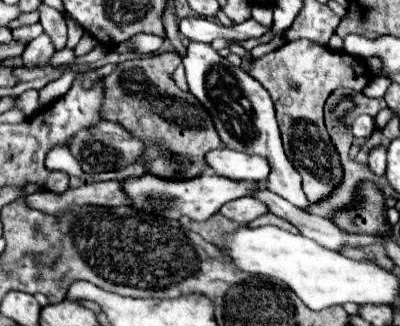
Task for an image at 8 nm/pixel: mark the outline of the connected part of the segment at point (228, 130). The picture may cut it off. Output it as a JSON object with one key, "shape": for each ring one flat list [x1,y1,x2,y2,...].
{"shape":[[190,42,188,54,182,60,182,64,186,68,188,90,212,114,214,126,216,126,222,142,228,144,228,148,232,148,232,150,264,156,272,168,272,172,266,180,268,190,276,192,278,196,282,196,290,204,306,210,310,206,310,202,302,192,300,174,296,172,292,162,286,160,270,94,248,72,232,66,226,58,222,58,210,44]]}

